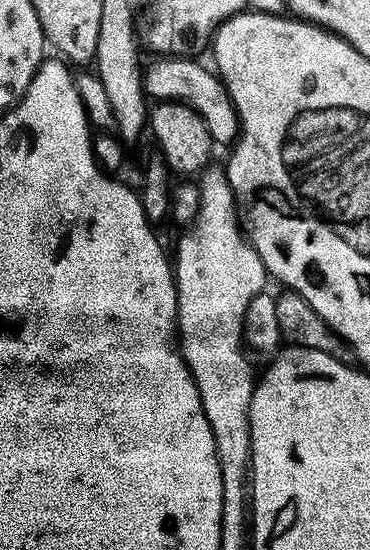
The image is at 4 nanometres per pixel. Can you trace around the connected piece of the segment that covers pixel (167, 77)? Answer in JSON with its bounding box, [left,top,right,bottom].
[143,54,241,145]

